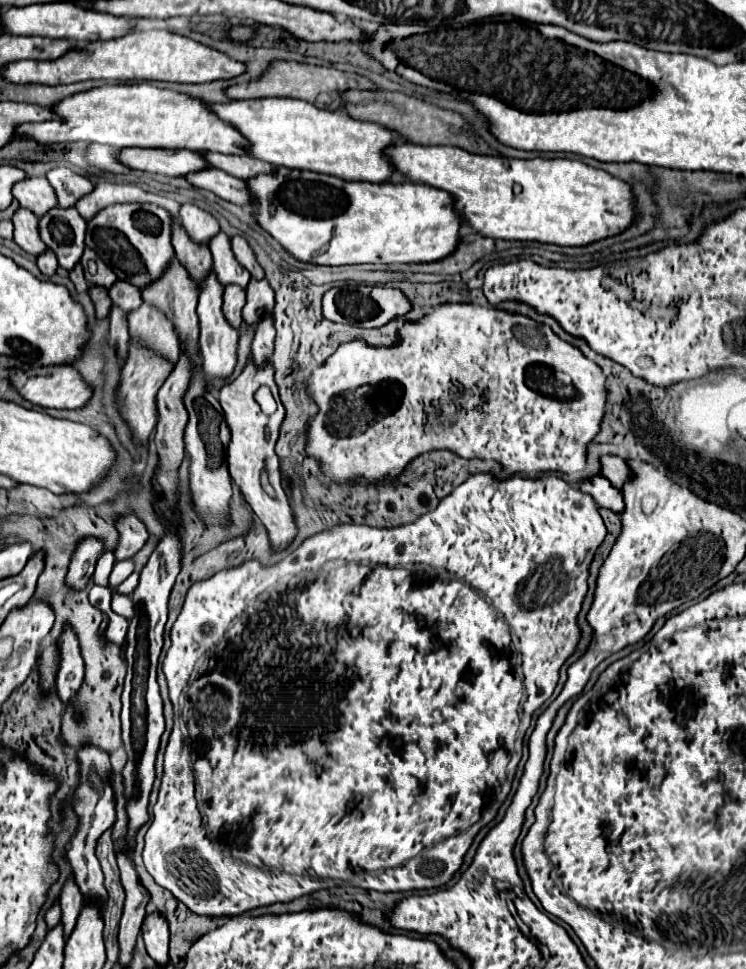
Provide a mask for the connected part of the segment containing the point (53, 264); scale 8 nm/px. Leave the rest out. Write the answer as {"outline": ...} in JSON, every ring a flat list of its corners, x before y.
{"outline":[[47,248,43,254,39,254,39,256,37,256,37,266,39,266,39,270,41,270,45,276,53,276,55,270,57,270,57,266,59,266,55,252]]}

